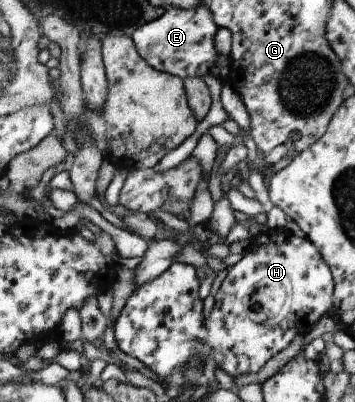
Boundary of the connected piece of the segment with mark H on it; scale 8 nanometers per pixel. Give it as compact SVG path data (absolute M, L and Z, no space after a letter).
M291 235L290 238L284 239L281 237L274 242L265 240L256 242L244 253L244 257L228 270L229 274L227 275L227 278L217 288L216 303L210 317L206 317L206 311L204 311L204 299L200 298L201 281L200 277L198 277L197 267L194 265L175 262L170 268L168 268L168 271L158 277L156 281L152 281L152 283L148 283L148 285L142 285L142 287L137 287L134 290L132 299L128 301L128 305L125 305L121 312L121 316L116 321L115 335L120 350L124 351L127 355L131 355L142 361L142 363L159 375L159 377L179 379L179 376L184 373L186 365L192 363L194 359L204 359L204 361L208 361L210 357L214 357L217 367L220 367L220 369L223 369L235 378L240 377L240 375L250 375L250 373L258 373L258 371L262 371L262 369L270 363L272 357L276 357L280 351L284 351L286 347L290 347L290 345L296 341L296 337L310 333L310 331L320 323L320 319L322 319L324 315L330 314L334 308L337 280L334 277L333 268L329 262L326 261L326 257L321 249L318 249L318 245L308 237L302 238L297 237L296 235Z

